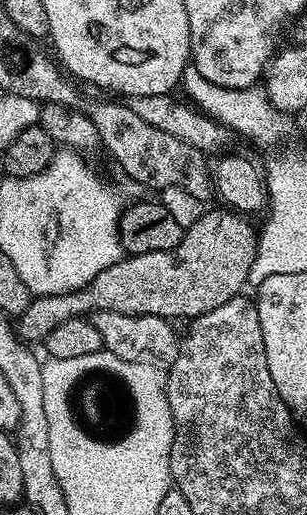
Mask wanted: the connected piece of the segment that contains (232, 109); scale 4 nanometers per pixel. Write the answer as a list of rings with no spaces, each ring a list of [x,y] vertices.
[[[192,63],[185,65],[182,77],[182,90],[191,97],[194,106],[206,116],[227,126],[234,134],[243,134],[263,143],[271,143],[285,136],[291,125],[290,118],[270,103],[268,92],[260,86],[241,89],[221,88],[217,84],[204,79],[199,69]]]

